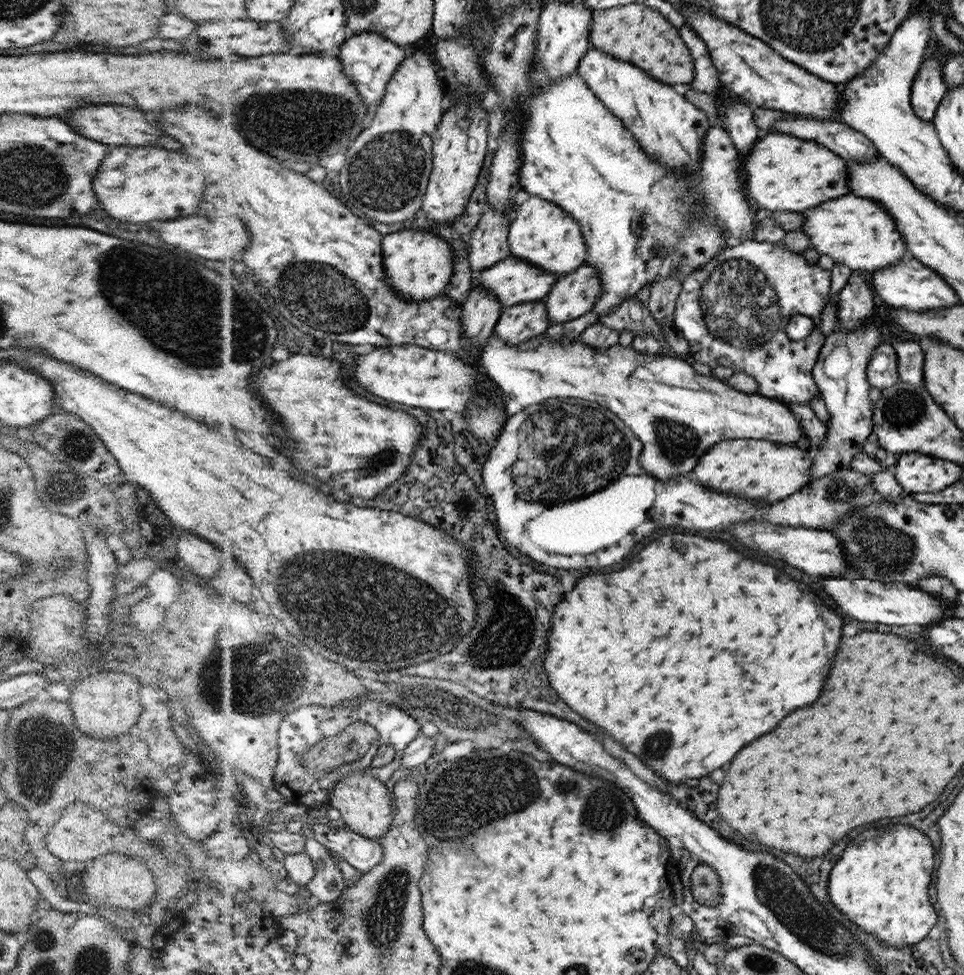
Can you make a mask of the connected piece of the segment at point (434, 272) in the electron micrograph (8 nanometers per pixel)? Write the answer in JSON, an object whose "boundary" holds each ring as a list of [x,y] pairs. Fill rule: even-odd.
{"boundary":[[[400,230],[385,237],[386,274],[392,290],[406,302],[434,300],[446,292],[456,272],[456,252],[452,242],[442,238],[438,231]]]}

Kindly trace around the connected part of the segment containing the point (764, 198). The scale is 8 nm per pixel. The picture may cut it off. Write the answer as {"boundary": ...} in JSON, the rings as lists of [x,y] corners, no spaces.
{"boundary":[[[763,133],[752,149],[743,155],[742,172],[746,165],[746,184],[750,200],[755,202],[762,214],[771,211],[802,213],[850,194],[848,163],[829,147],[814,140],[802,140],[790,134]]]}

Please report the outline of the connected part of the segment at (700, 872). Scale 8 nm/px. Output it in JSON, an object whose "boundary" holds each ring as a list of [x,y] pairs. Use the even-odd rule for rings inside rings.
{"boundary":[[[706,864],[693,871],[690,884],[694,899],[704,906],[717,906],[722,893],[722,880],[717,872]]]}

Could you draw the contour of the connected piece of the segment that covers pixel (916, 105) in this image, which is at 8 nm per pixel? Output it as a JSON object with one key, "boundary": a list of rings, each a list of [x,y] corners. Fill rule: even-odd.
{"boundary":[[[934,58],[922,60],[921,70],[913,82],[913,110],[924,122],[932,123],[937,114],[938,106],[948,95],[945,75],[940,64]]]}

